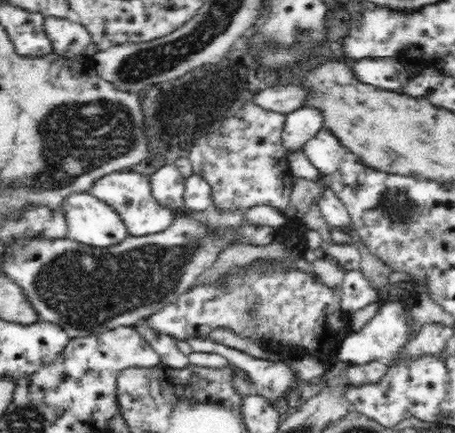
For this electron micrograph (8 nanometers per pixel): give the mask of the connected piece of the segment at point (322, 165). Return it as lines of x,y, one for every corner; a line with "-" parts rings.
322,128
304,143
300,151
317,174
326,180
340,166
343,154
348,150
332,133

